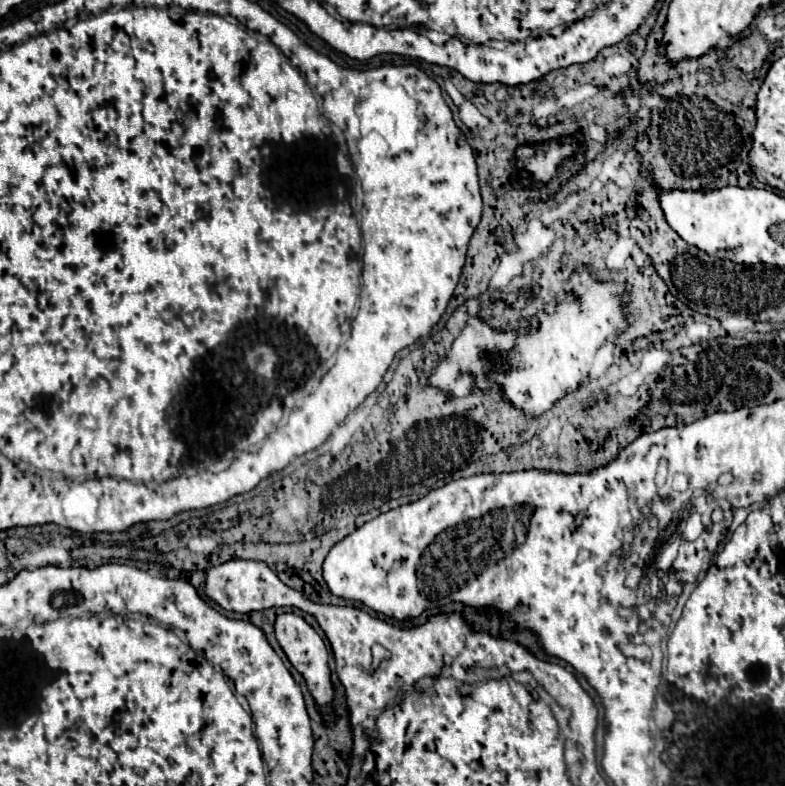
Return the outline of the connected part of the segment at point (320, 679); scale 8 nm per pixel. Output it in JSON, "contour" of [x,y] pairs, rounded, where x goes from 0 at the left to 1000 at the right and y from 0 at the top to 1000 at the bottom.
{"contour":[[[359,780],[352,785],[352,793],[349,793],[349,803],[352,803],[352,813],[359,823],[359,828],[364,831],[367,841],[372,844],[372,849],[387,859],[390,869],[392,869],[392,877],[395,882],[400,884],[403,894],[408,897],[413,912],[418,917],[423,917],[425,912],[425,905],[420,899],[420,892],[425,887],[425,877],[423,877],[423,869],[420,869],[420,849],[418,849],[418,828],[415,828],[415,821],[410,816],[410,810],[380,782],[375,780]]]}

